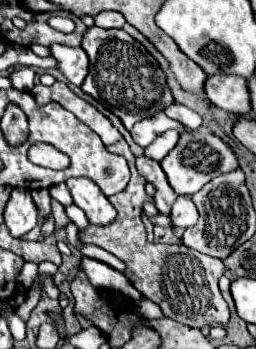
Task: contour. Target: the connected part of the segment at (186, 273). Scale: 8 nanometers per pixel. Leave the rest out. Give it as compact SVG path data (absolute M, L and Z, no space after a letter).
M116 142L114 146L108 146L110 152L116 152L128 160L128 166L132 170L132 178L126 186L126 190L110 196L110 204L118 210L118 216L110 226L90 226L84 232L80 232L82 242L96 244L114 256L118 256L126 264L126 278L132 282L132 286L144 294L146 298L154 300L166 318L172 318L180 324L186 324L190 328L206 328L228 322L228 304L222 298L218 290L216 274L224 274L224 264L216 260L214 256L206 256L202 252L196 252L188 246L170 246L170 244L150 244L146 240L146 230L142 221L144 204L154 202L152 196L146 194L146 180L138 174L134 166L134 154L126 142Z

